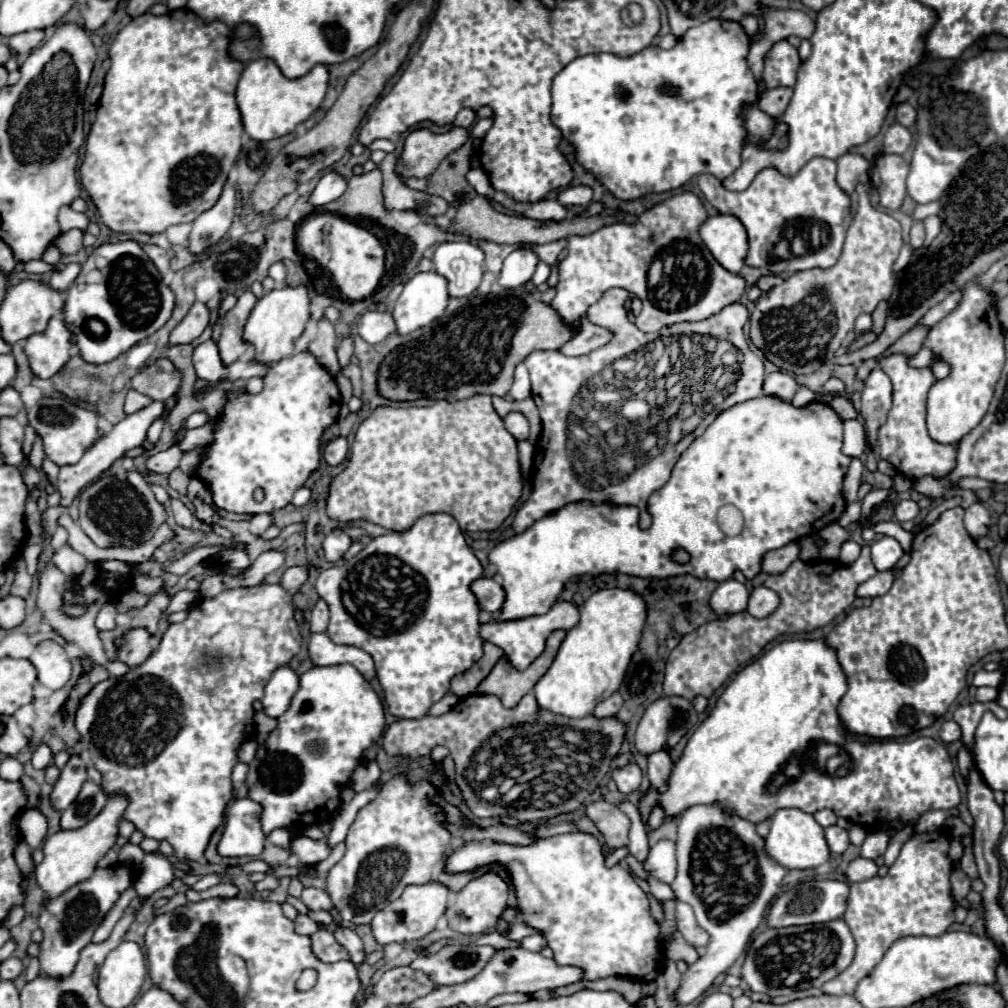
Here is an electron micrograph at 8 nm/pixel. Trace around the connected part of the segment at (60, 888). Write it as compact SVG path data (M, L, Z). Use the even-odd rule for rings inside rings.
M108 796L104 810L92 818L84 828L76 830L60 830L46 838L44 844L44 862L36 866L36 880L46 896L54 898L66 892L70 886L84 882L92 876L98 860L116 844L118 838L118 824L122 822L124 808L128 808L126 796Z

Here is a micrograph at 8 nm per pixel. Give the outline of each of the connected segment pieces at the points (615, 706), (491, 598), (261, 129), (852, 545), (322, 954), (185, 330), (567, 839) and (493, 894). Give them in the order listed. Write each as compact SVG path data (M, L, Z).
M616 692L616 694L612 694L610 698L606 698L604 702L600 702L598 706L596 706L596 710L594 710L594 716L596 718L608 718L608 716L616 716L618 714L618 710L622 708L622 696Z
M480 578L472 584L472 592L476 594L480 606L492 614L502 612L502 604L506 600L504 588L494 578Z
M270 58L252 60L244 68L236 90L236 102L242 114L246 134L252 140L268 142L294 132L294 128L304 120L308 120L314 114L314 110L322 104L326 90L328 90L328 70L322 64L314 66L306 76L298 80L288 80L282 76L278 66Z
M848 540L842 544L842 552L840 552L840 564L848 566L848 564L854 564L860 556L860 546L854 542L854 540Z
M322 928L310 936L312 940L312 952L318 960L326 964L334 964L340 960L348 960L348 952L336 942L334 934L328 928Z
M196 302L190 308L188 316L172 330L170 344L188 344L188 342L192 342L194 338L198 338L204 332L208 322L210 322L208 308L204 304L200 304L200 302Z
M572 832L572 834L542 838L530 846L472 842L452 850L446 856L446 870L468 872L490 862L500 862L508 868L512 882L516 886L516 896L518 896L516 906L520 908L524 920L544 934L548 946L554 952L554 960L558 964L572 964L582 968L586 980L624 976L632 980L642 978L642 982L648 982L656 978L660 970L660 964L656 964L656 956L662 954L662 946L658 942L658 924L652 920L648 912L648 896L636 884L634 876L628 870L624 870L620 864L616 864L614 868L604 866L604 856L594 836Z
M490 870L474 880L470 880L460 892L452 894L452 898L450 898L450 904L446 910L448 926L462 934L484 934L484 932L492 930L508 904L508 894L510 894L510 882L504 876L500 876L498 872Z

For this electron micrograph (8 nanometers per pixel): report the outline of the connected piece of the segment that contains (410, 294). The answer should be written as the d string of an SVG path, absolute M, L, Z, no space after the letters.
M418 272L406 282L392 310L398 334L410 334L434 322L448 308L448 280L438 272Z

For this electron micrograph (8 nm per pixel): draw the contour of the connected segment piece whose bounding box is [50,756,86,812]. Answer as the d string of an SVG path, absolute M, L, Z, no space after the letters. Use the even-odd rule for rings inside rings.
M70 756L68 764L64 766L64 770L50 794L50 802L52 802L54 810L62 812L64 808L68 808L72 804L72 800L76 800L84 782L86 782L86 766L84 766L82 758Z

